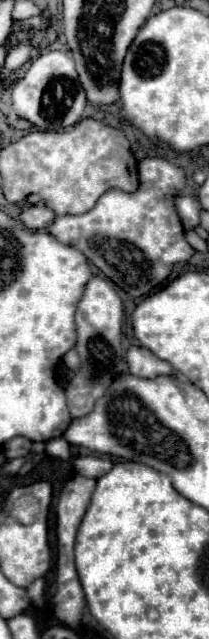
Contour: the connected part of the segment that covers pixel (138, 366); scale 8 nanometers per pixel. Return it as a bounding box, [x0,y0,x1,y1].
[127,347,175,379]

